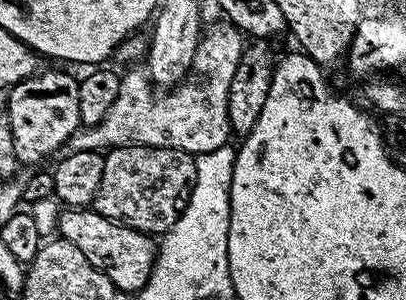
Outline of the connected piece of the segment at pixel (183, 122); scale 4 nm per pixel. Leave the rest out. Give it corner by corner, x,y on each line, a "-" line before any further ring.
221,21
202,34
189,76
176,87
159,93
153,80
142,68
140,71
133,67
129,72
124,72
119,85
119,97
115,97
115,105
107,109
107,117
93,127
77,130
66,141
64,150
68,153
104,153
114,147
129,147
134,143
144,147
174,147
196,157
211,153
211,149
226,146
231,139
227,93
231,93
231,80
235,77
235,69
239,69
241,54
246,46
241,31
228,21

